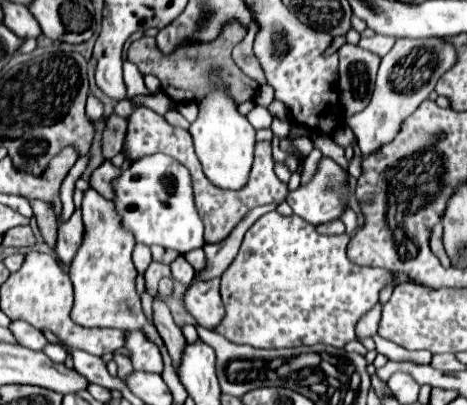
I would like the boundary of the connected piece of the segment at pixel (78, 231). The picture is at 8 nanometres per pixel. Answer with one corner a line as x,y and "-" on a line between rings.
76,209
66,223
60,223
56,253
66,265
70,265
74,261
74,255
78,253
78,247
82,243
82,231
84,231
84,223
80,217
80,209

